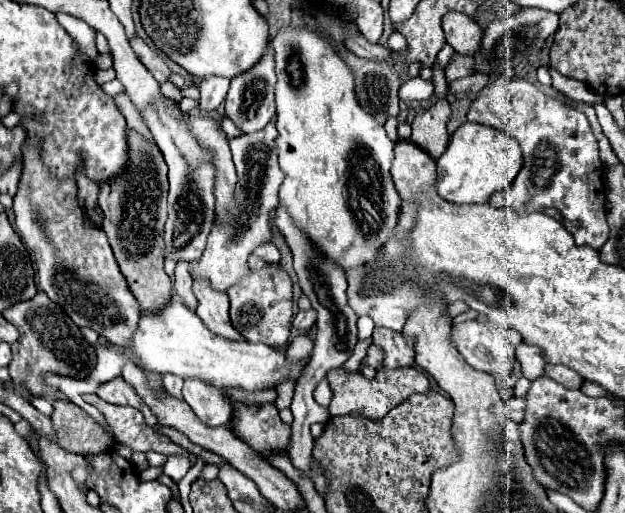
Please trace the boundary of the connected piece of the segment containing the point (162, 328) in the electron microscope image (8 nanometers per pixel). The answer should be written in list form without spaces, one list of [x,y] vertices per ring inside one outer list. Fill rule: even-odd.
[[[172,300],[158,316],[142,316],[138,330],[132,338],[132,350],[124,350],[120,346],[104,346],[98,344],[98,362],[94,372],[86,380],[72,380],[56,374],[46,374],[44,380],[48,386],[60,388],[74,404],[87,412],[110,435],[112,443],[116,444],[112,432],[106,423],[102,413],[95,407],[87,404],[82,394],[92,394],[102,382],[108,382],[120,374],[124,368],[124,362],[140,364],[144,370],[152,370],[158,374],[176,374],[180,378],[198,378],[206,384],[224,388],[244,388],[244,390],[266,390],[274,388],[286,380],[298,382],[302,376],[302,370],[308,362],[308,358],[302,360],[290,360],[284,350],[270,348],[266,344],[252,344],[252,342],[230,342],[228,338],[212,334],[204,322],[186,310],[186,306],[180,300]]]

